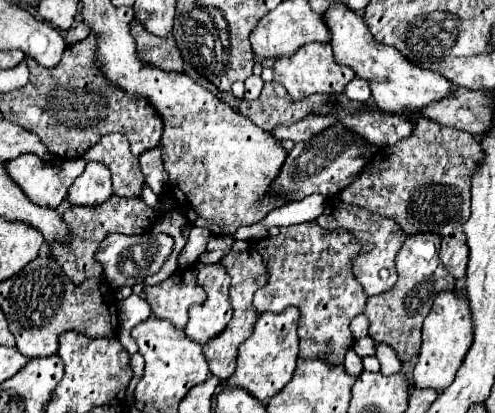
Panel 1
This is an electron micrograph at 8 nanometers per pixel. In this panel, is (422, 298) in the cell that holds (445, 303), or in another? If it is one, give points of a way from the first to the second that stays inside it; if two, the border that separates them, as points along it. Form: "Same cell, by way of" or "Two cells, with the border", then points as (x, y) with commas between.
Two cells, with the border (417, 357), (422, 345), (422, 326), (427, 320), (436, 296), (440, 292), (456, 291)

